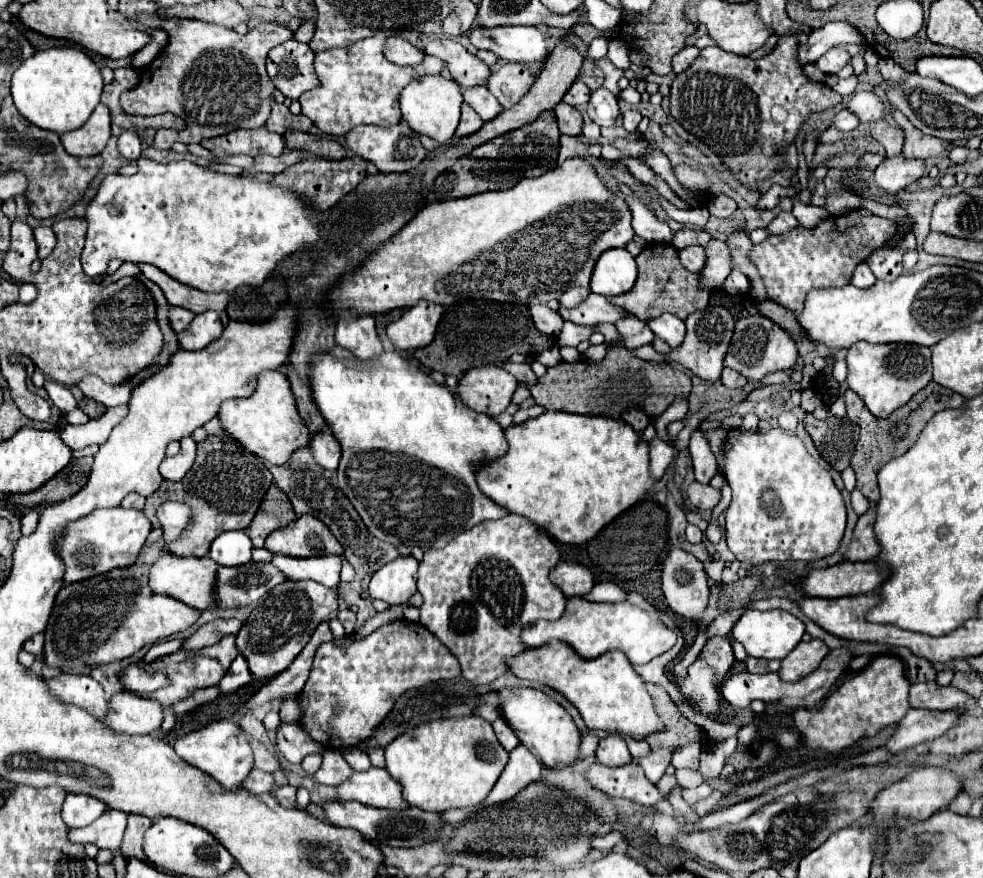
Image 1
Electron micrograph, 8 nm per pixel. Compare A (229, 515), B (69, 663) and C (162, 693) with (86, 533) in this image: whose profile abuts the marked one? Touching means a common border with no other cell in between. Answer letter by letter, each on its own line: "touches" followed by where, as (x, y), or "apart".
A: touches (147, 517)
B: touches (107, 570)
C: apart

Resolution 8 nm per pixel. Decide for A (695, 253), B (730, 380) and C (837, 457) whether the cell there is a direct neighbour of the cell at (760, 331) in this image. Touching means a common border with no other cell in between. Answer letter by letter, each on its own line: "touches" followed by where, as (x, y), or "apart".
A: apart
B: touches (737, 371)
C: apart

